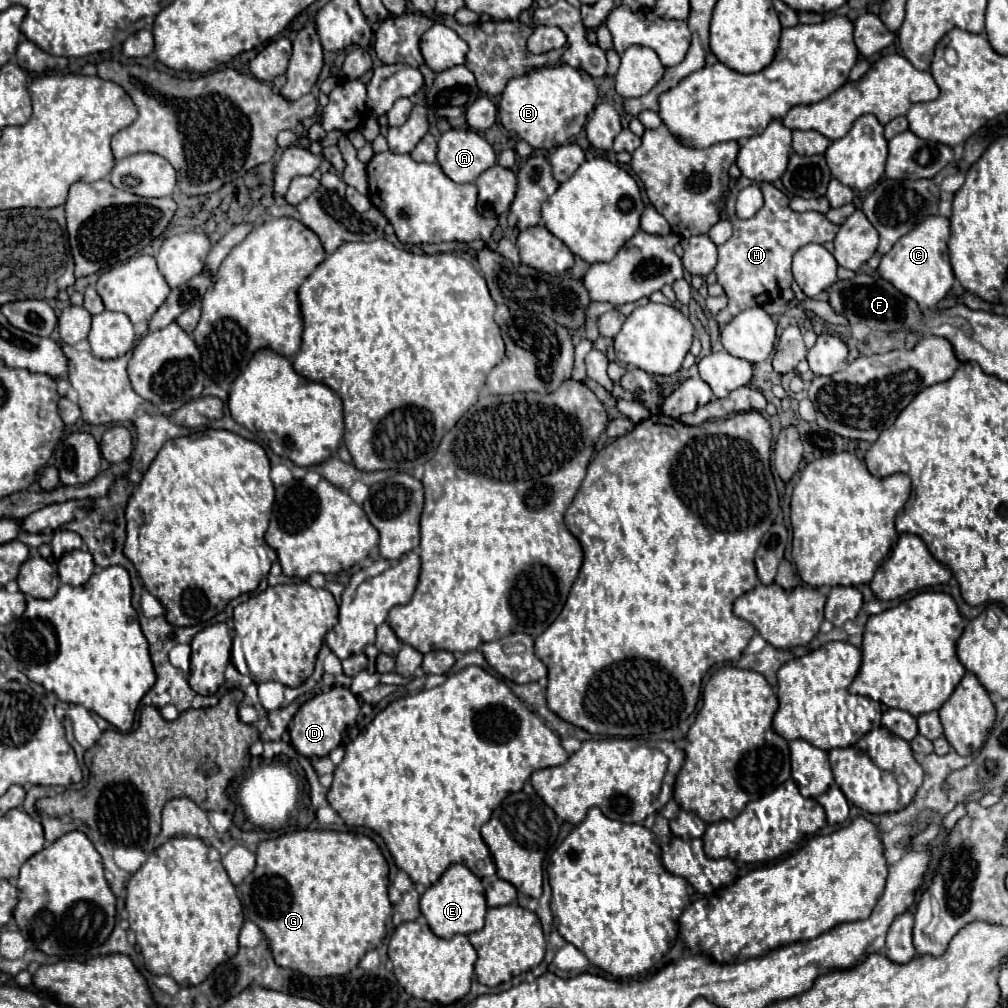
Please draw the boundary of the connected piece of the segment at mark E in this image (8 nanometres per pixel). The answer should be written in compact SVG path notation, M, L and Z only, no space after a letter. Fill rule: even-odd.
M453 863L441 875L441 879L421 895L421 913L427 919L431 931L443 939L449 939L457 933L469 935L481 931L487 913L485 887L481 879L475 873L471 873L463 863Z

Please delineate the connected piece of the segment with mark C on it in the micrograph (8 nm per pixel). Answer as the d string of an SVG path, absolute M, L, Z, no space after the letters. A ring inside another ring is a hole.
M927 217L921 221L913 231L909 231L905 237L901 237L893 249L883 255L879 263L879 275L889 281L897 291L917 301L919 309L931 309L935 307L951 289L955 275L949 263L949 251L947 241L951 233L951 221L947 217Z

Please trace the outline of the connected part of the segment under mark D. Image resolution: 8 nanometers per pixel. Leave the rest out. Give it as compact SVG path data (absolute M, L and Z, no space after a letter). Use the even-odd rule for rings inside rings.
M333 687L329 693L315 695L313 699L305 701L293 717L293 725L291 725L291 731L289 731L291 745L295 747L297 753L301 753L305 757L325 757L325 755L329 755L329 751L333 751L335 747L341 745L343 733L349 725L356 722L359 709L361 709L359 699L347 687Z

